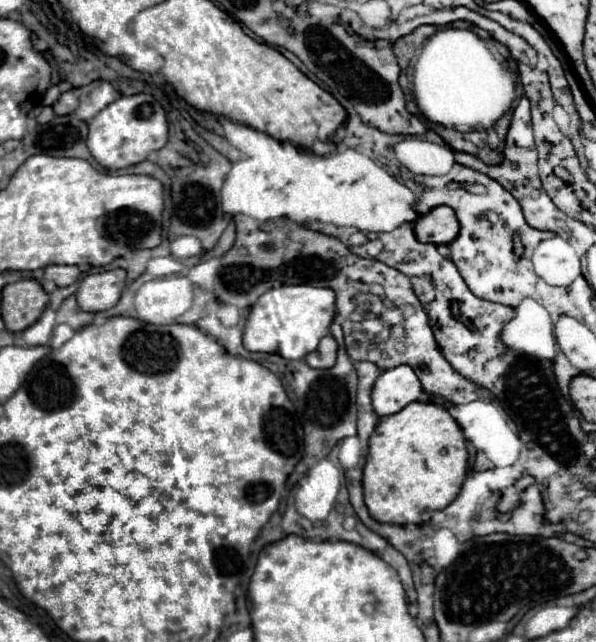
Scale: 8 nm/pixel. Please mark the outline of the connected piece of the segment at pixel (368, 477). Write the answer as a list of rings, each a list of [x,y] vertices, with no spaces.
[[[413,401],[399,413],[381,417],[379,425],[375,427],[369,439],[369,455],[363,475],[365,505],[371,517],[381,523],[397,523],[397,525],[427,523],[435,511],[445,509],[457,497],[465,481],[465,475],[467,475],[467,441],[457,421],[441,405]]]

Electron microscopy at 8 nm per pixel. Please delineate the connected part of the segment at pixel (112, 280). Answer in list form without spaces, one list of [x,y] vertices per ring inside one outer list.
[[[111,269],[95,275],[87,275],[77,289],[77,303],[83,311],[105,311],[111,309],[125,287],[125,271]]]

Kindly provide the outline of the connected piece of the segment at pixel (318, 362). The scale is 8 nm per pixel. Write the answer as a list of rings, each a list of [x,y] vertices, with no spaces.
[[[331,335],[323,337],[319,347],[305,357],[305,361],[313,369],[331,369],[335,365],[335,359],[337,359],[337,341]]]

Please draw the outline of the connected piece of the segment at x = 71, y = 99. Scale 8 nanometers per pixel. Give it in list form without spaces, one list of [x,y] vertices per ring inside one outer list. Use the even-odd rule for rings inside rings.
[[[67,91],[57,99],[57,103],[53,105],[53,111],[55,115],[69,115],[77,109],[77,105],[79,105],[79,99],[71,91]]]

